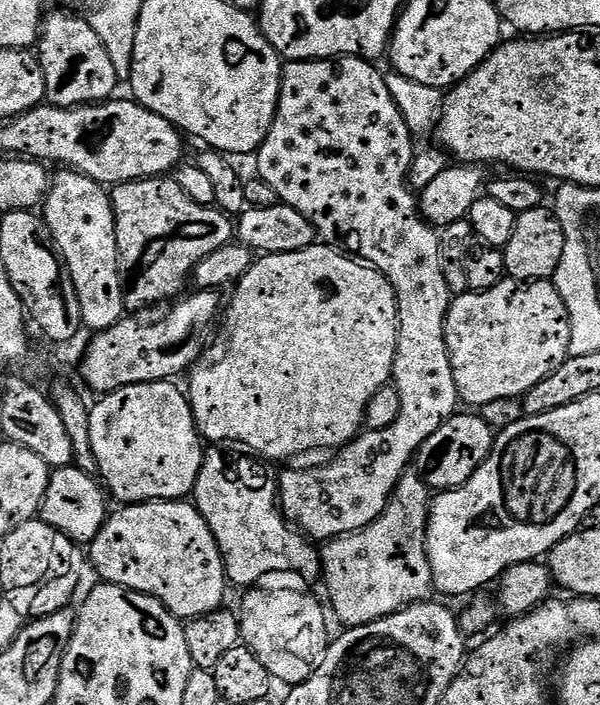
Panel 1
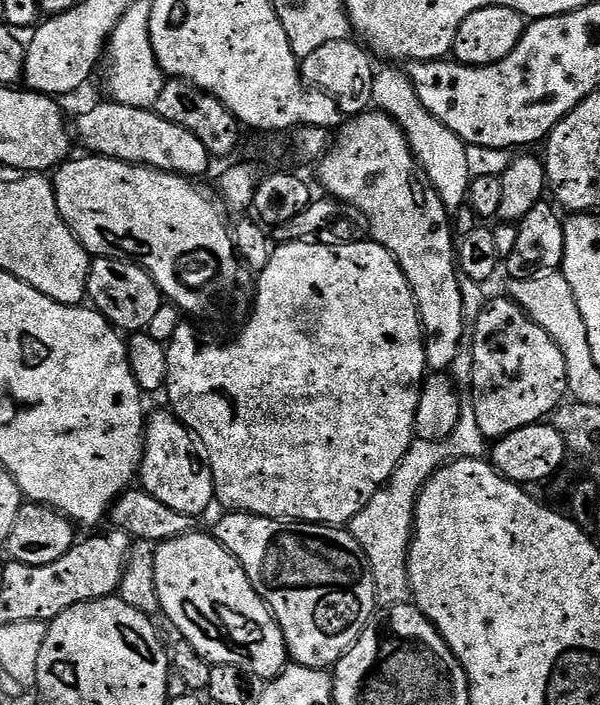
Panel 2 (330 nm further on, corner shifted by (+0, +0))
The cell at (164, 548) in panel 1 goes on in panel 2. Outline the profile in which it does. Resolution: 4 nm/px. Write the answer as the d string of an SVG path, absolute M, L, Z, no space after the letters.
M193 530L178 538L159 541L154 558L154 583L158 585L160 611L181 632L183 639L200 656L213 665L229 664L251 668L266 682L275 680L290 663L288 647L278 622L272 617L272 609L252 588L250 578L230 553L216 540L215 535Z

